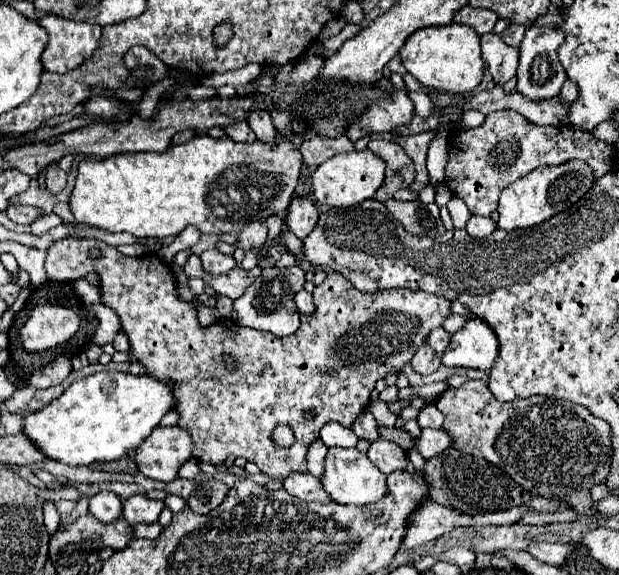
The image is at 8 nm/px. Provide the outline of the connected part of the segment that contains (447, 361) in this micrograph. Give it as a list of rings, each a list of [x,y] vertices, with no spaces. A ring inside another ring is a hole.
[[[470,319],[452,335],[450,345],[442,355],[442,363],[450,367],[490,369],[498,357],[498,337],[482,319]]]

